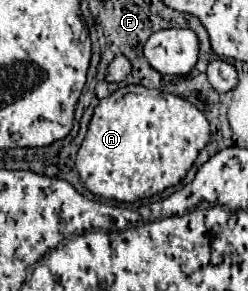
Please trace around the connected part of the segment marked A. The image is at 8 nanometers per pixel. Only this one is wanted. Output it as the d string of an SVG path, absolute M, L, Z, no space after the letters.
M124 86L114 94L100 100L96 106L88 134L76 156L76 172L82 184L98 198L110 198L118 202L136 202L164 192L176 186L192 168L198 152L210 140L210 126L206 116L188 100L162 90L150 90L144 86Z

